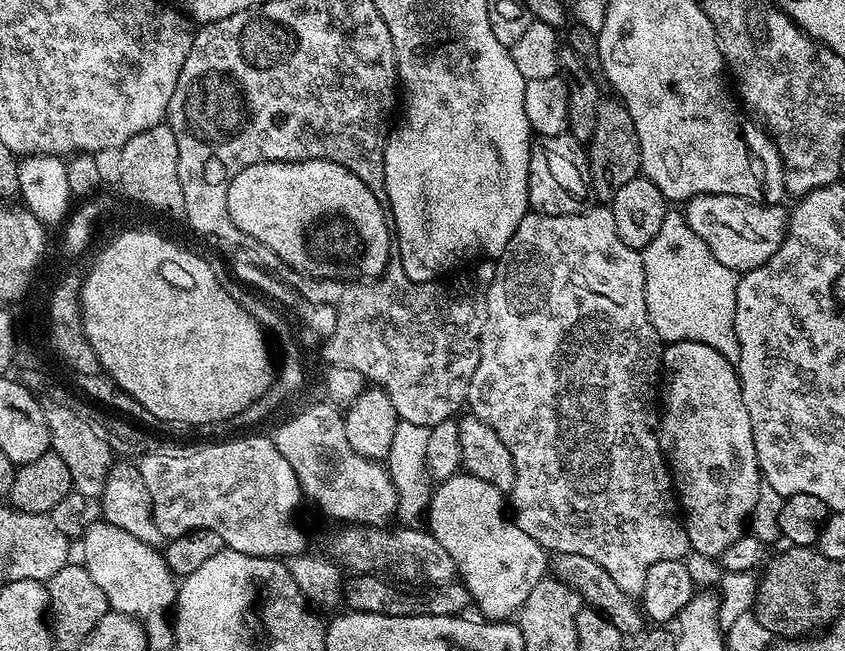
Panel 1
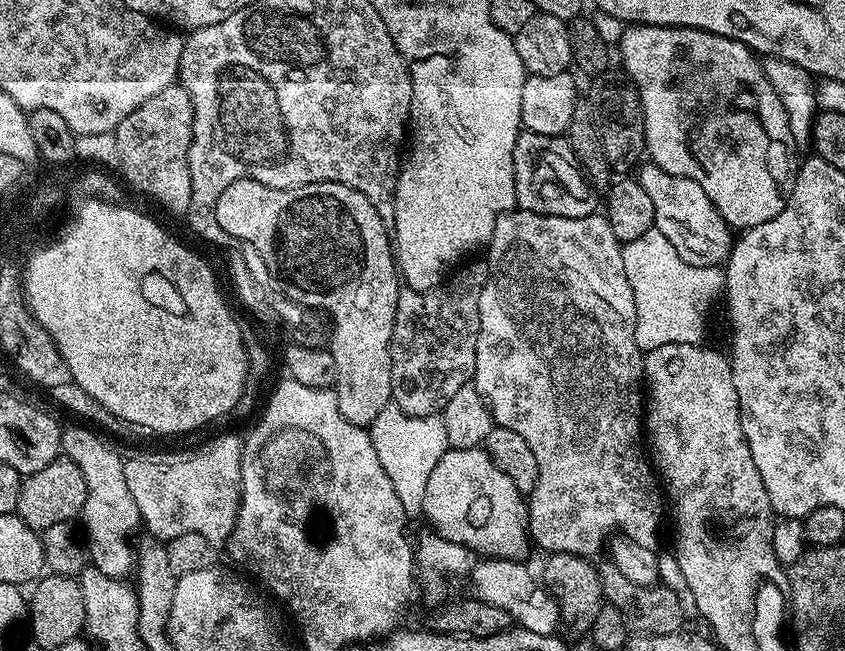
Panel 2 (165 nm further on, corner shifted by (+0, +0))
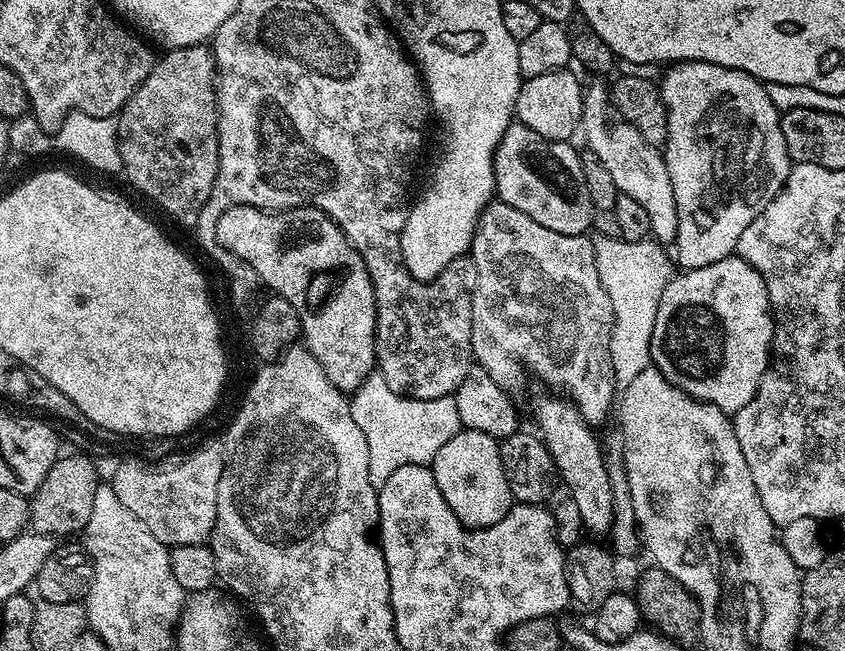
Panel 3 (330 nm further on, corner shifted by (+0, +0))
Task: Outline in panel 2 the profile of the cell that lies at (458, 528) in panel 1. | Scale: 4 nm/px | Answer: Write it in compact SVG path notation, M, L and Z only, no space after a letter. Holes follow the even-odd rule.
M483 447L449 448L442 454L427 479L422 516L432 523L429 524L431 531L484 558L523 561L530 549L528 501L525 493L520 492L518 486L514 486L514 482L510 482L510 478L498 470L498 466L494 466L490 454Z

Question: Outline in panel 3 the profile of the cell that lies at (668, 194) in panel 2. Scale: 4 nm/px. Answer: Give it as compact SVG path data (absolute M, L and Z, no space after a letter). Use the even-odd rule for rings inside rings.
M588 84L584 90L584 113L580 119L582 137L587 151L598 154L602 166L614 177L617 193L635 198L650 217L650 233L661 245L675 241L678 230L678 206L674 202L674 186L670 186L670 174L666 170L661 149L650 146L646 138L632 124L608 124L610 92L600 84Z

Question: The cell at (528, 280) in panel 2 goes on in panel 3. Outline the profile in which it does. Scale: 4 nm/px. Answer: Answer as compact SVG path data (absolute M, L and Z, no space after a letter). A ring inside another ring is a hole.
M493 202L484 209L482 215L480 215L480 221L476 227L476 233L472 239L472 246L470 249L470 255L474 266L478 270L478 282L474 286L474 294L472 295L472 354L475 363L486 370L490 374L490 378L494 378L494 382L498 382L498 386L505 388L508 393L516 394L516 391L524 384L524 368L529 368L536 376L541 376L546 383L549 384L549 389L555 390L557 393L563 394L567 399L571 400L575 404L576 409L582 414L582 418L587 424L593 426L599 426L604 419L608 416L608 411L613 411L614 401L618 396L618 385L616 383L616 375L614 374L614 366L612 365L612 359L610 358L610 350L608 349L608 343L612 337L612 325L616 323L614 318L614 306L610 306L610 294L606 294L606 290L602 286L602 278L598 278L598 266L596 265L596 246L587 235L582 236L571 236L570 234L558 234L558 230L546 230L546 226L538 226L538 222L534 222L534 218L526 218L526 214L522 214L522 210L514 210L514 206L509 204L501 204L499 202Z

